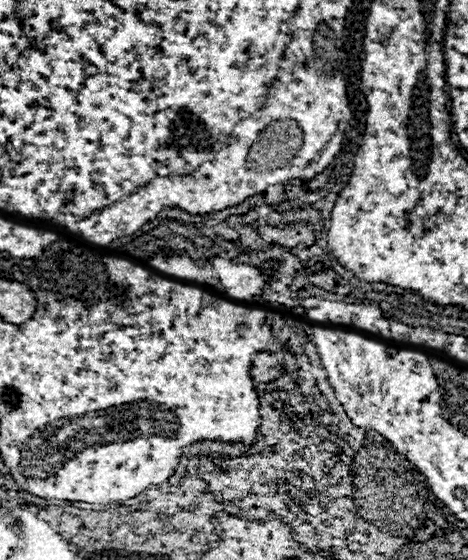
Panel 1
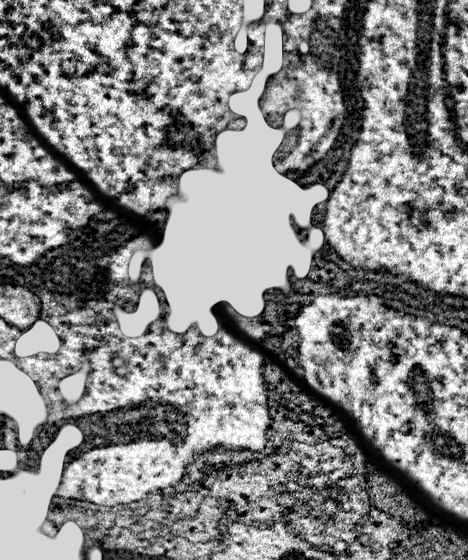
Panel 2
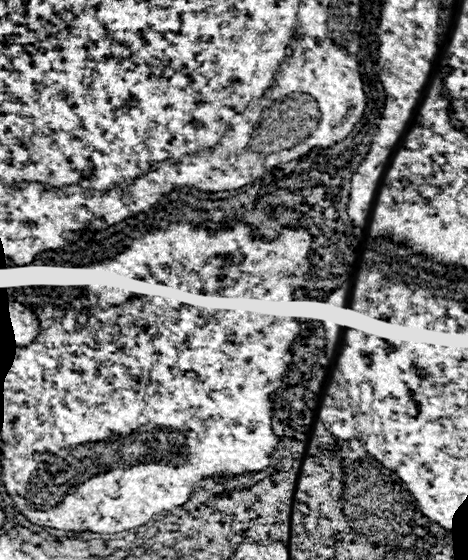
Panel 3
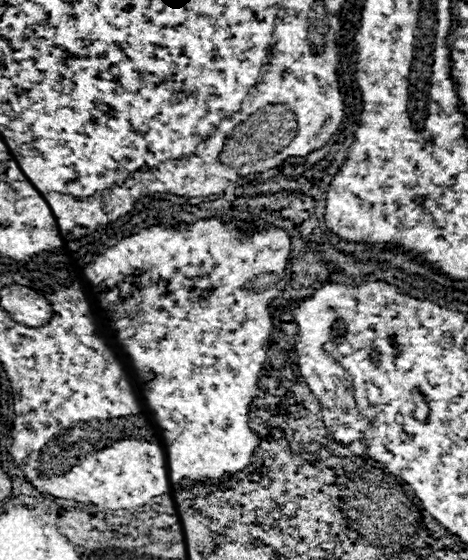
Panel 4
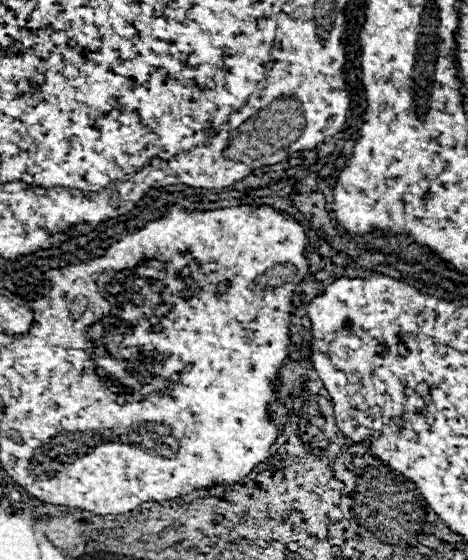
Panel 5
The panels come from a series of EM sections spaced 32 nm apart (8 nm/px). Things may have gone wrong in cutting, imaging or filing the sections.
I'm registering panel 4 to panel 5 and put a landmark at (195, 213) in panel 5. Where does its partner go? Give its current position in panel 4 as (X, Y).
(180, 220)

